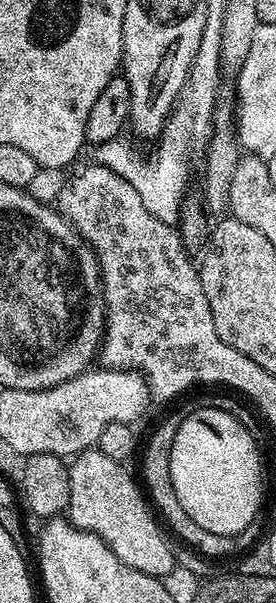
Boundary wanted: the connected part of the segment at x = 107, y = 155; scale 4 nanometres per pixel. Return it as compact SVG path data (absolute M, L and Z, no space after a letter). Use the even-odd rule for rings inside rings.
M209 22L206 27L202 30L202 42L198 46L198 50L196 51L196 57L194 58L194 62L192 63L192 68L188 71L188 81L182 86L182 90L180 91L180 95L176 97L176 104L172 107L172 112L169 113L167 120L164 122L164 129L160 131L160 135L158 139L155 141L156 144L156 160L148 160L144 161L142 157L136 153L136 148L132 144L127 144L124 141L124 138L117 138L111 140L110 142L106 142L105 144L99 145L95 149L96 156L94 156L95 163L101 164L102 166L106 166L110 170L114 170L114 174L118 174L122 178L126 178L126 182L130 182L130 186L134 186L134 190L138 190L138 195L142 198L142 206L146 206L146 210L150 214L154 214L154 218L158 218L162 222L166 222L170 225L175 225L177 221L180 219L180 205L182 201L185 199L186 191L184 192L184 183L188 180L188 128L192 128L197 124L198 127L207 129L209 127L210 121L212 119L212 110L218 99L218 93L216 93L216 72L218 76L218 69L220 68L220 25L216 22Z

